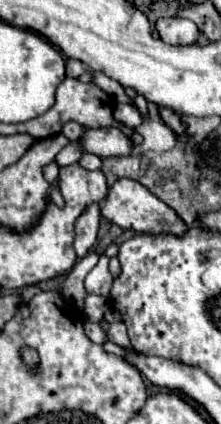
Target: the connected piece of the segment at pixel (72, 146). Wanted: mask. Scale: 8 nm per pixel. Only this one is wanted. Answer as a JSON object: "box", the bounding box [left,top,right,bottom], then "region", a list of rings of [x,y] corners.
{"box":[56,140,84,166],"region":[[[72,140],[64,150],[60,150],[60,154],[56,156],[56,164],[58,166],[68,166],[68,164],[76,164],[80,160],[80,156],[84,154],[82,146],[80,146],[80,140]]]}

